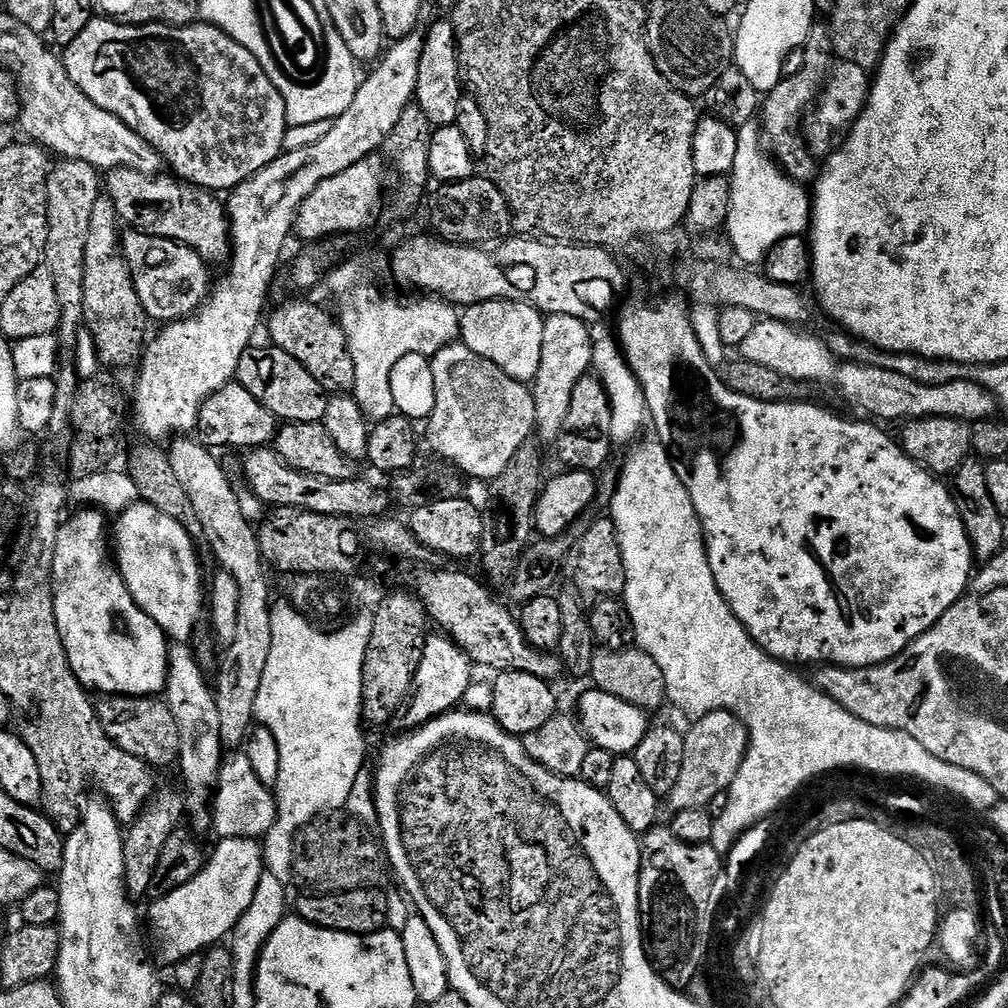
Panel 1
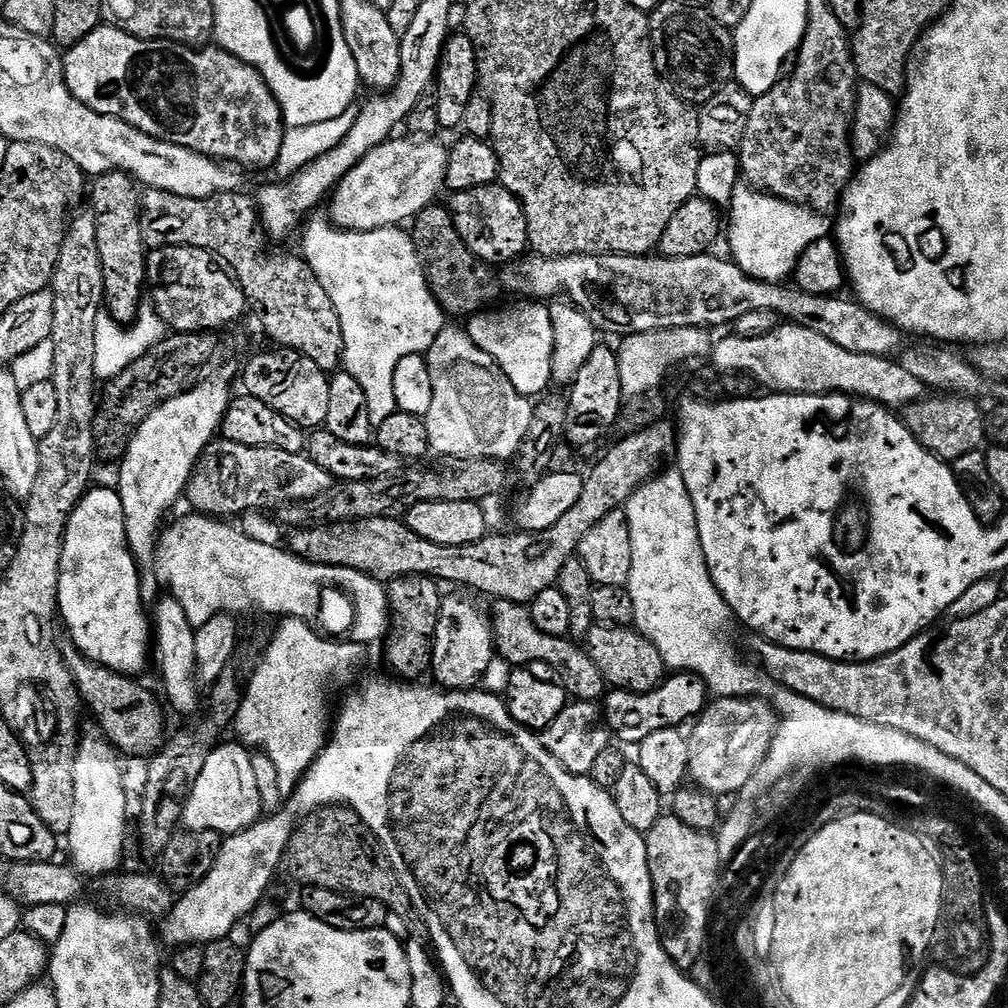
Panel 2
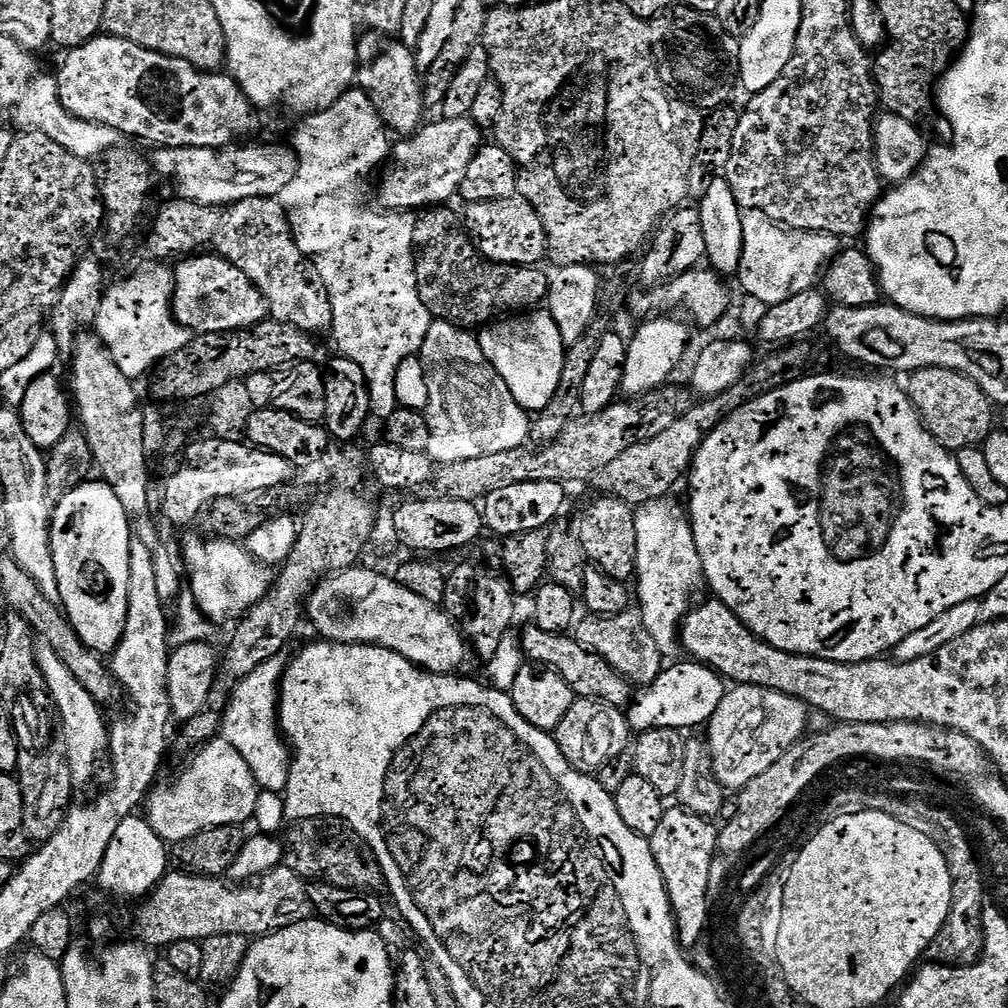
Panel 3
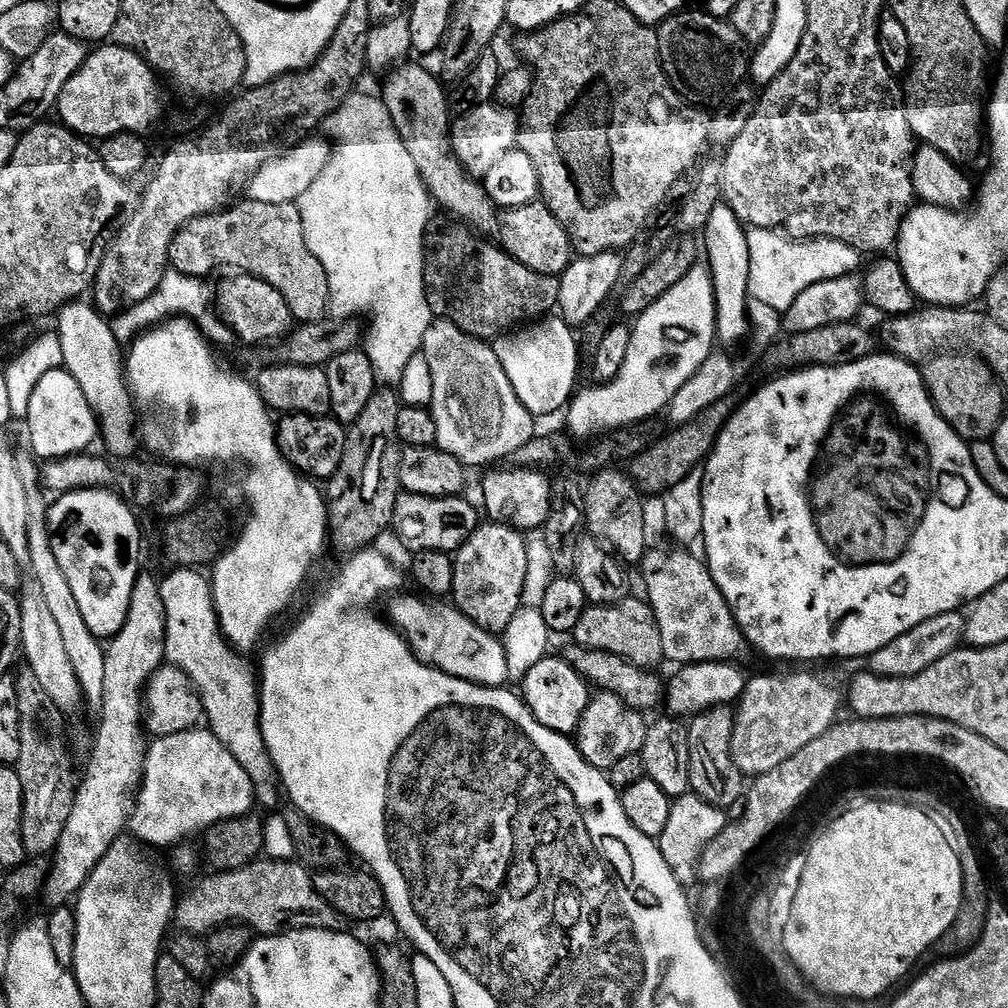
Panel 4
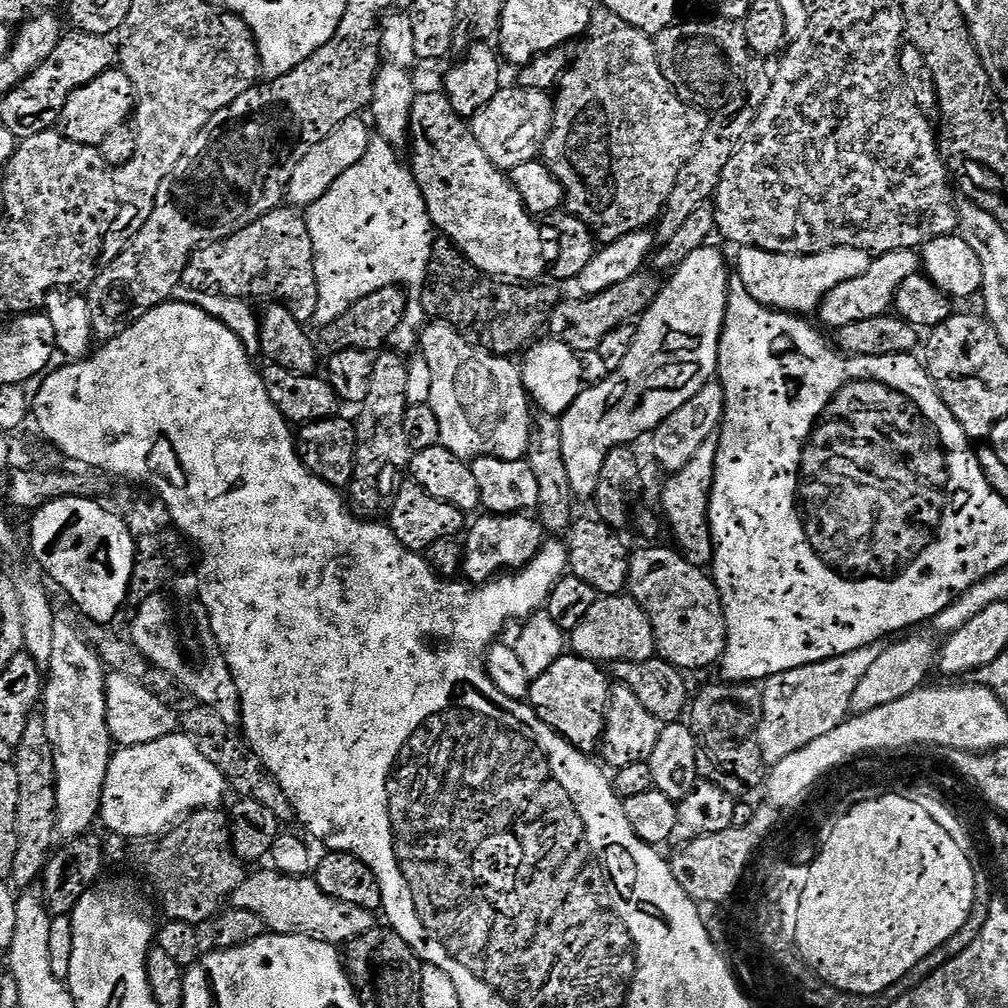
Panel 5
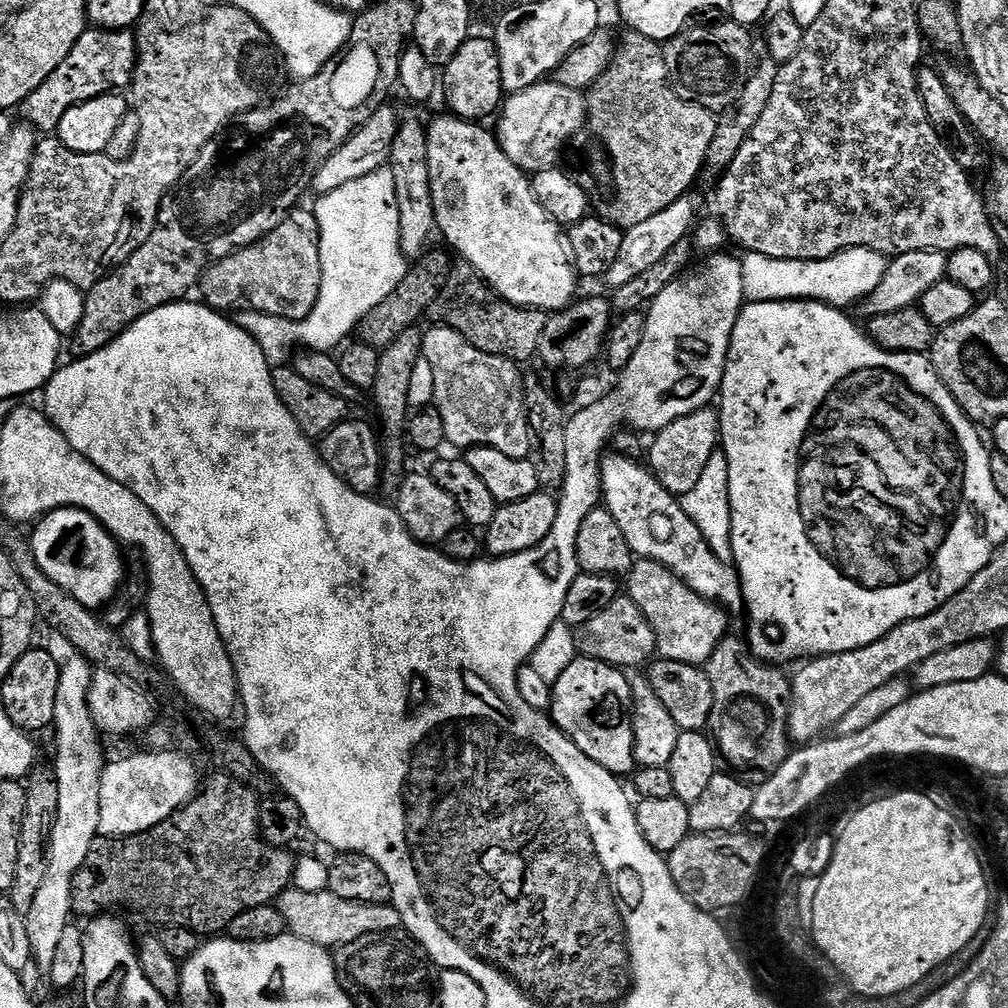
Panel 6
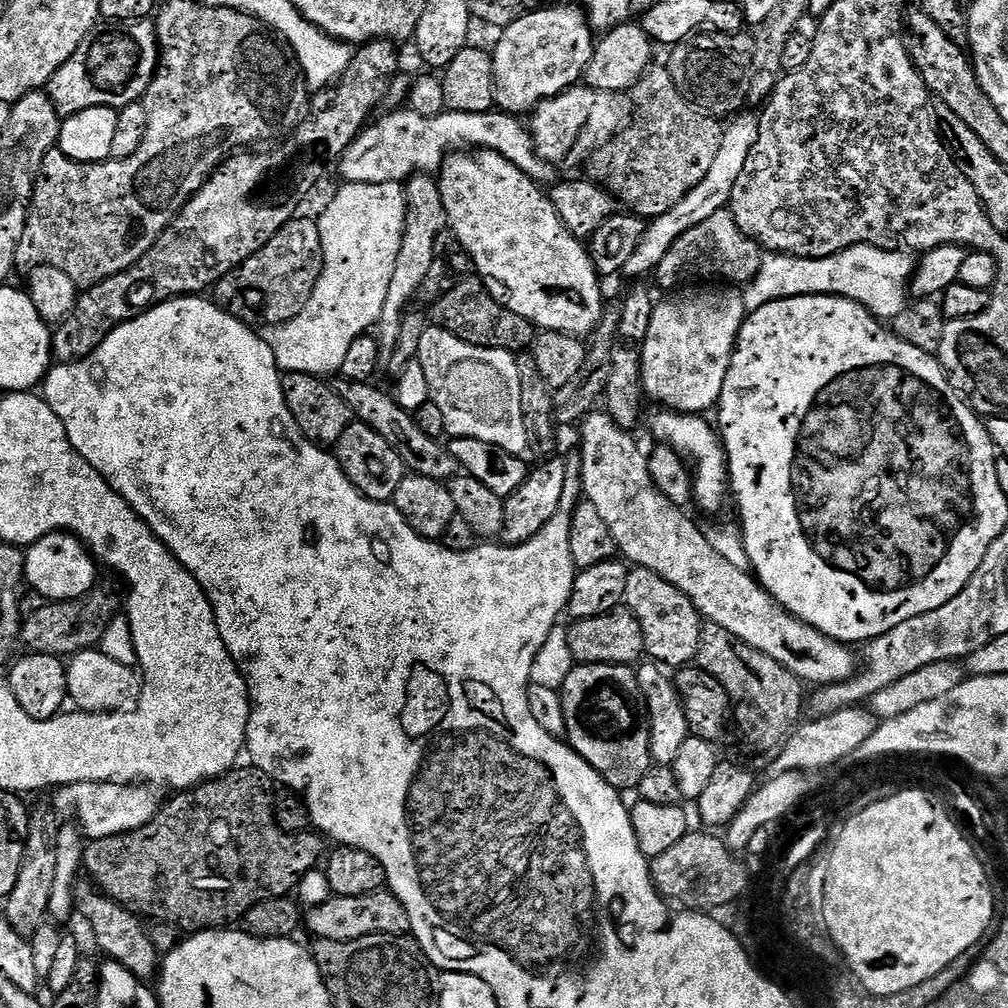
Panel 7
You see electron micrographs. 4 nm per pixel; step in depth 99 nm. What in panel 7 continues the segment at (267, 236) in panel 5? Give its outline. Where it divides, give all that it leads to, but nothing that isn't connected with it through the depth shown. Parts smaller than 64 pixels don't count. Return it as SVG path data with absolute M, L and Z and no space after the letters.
M293 218L283 224L262 250L237 268L231 268L214 285L215 303L249 326L285 323L297 316L318 282L322 263L319 223L315 219L300 219Z

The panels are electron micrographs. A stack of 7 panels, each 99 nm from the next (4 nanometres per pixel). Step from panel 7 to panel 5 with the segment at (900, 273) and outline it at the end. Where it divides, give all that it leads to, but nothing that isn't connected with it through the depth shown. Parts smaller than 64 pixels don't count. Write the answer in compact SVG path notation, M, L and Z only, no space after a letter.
M740 248L738 254L738 279L746 286L748 293L767 308L793 314L808 314L811 308L812 311L817 309L820 299L834 290L834 286L866 274L873 261L869 253L853 248L830 248L827 252L819 252L813 256L787 256L761 248Z

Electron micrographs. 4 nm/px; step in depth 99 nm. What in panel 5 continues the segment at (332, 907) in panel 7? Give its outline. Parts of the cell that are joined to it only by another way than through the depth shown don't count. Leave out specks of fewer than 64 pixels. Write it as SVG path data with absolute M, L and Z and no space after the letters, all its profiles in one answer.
M277 870L245 875L244 880L230 897L231 907L241 908L264 920L265 929L277 936L309 936L327 944L346 946L362 934L377 927L373 909L350 906L338 902L330 894L322 894L315 879L305 876L288 876Z

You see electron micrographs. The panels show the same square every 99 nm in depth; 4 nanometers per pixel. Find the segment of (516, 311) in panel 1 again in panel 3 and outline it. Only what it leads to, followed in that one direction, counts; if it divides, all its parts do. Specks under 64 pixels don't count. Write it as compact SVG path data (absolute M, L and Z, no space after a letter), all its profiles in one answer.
M533 310L527 314L513 315L511 318L501 318L479 329L478 339L482 346L482 354L486 354L494 370L502 374L502 382L510 386L510 394L514 394L514 398L525 412L539 414L554 398L564 369L566 345L562 342L562 334L558 334L558 322L554 322L554 318L546 310Z

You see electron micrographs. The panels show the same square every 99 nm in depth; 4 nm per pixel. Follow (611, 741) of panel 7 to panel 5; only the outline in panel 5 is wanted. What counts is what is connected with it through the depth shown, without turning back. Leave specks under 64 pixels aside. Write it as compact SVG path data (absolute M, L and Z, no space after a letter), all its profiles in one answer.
M563 654L550 666L545 673L531 681L527 703L538 714L538 718L546 726L554 729L563 740L568 740L574 747L585 754L601 747L604 739L604 713L608 711L610 695L610 676L595 660L583 660L575 654Z

